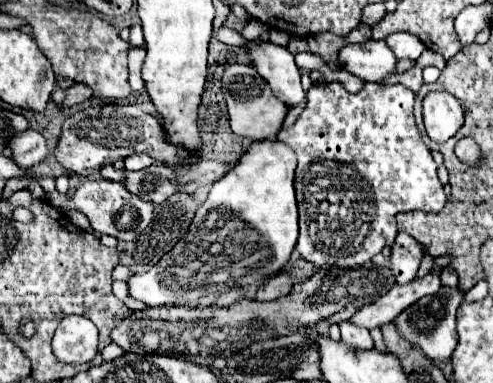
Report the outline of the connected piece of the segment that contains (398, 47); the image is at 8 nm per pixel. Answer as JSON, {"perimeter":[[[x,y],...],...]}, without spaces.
{"perimeter":[[[391,33],[385,37],[385,43],[391,47],[398,59],[408,57],[415,61],[425,49],[425,45],[421,45],[421,41],[417,41],[417,37],[409,33]]]}

